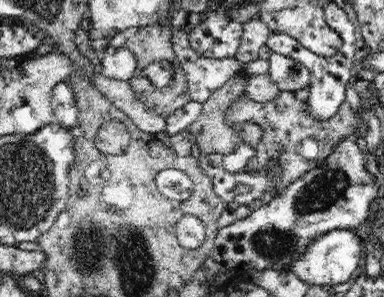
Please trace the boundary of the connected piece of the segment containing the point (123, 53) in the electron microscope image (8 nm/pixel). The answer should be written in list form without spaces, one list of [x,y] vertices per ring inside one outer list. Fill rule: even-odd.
[[[125,45],[120,48],[110,46],[99,54],[101,62],[100,74],[111,80],[129,82],[137,71],[137,60],[133,52]]]

